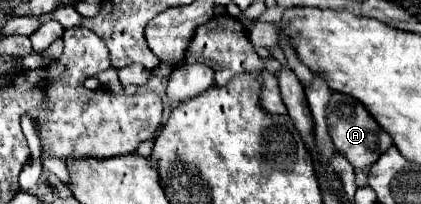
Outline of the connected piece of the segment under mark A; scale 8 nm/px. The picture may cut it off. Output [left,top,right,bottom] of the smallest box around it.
[327,92,391,170]

